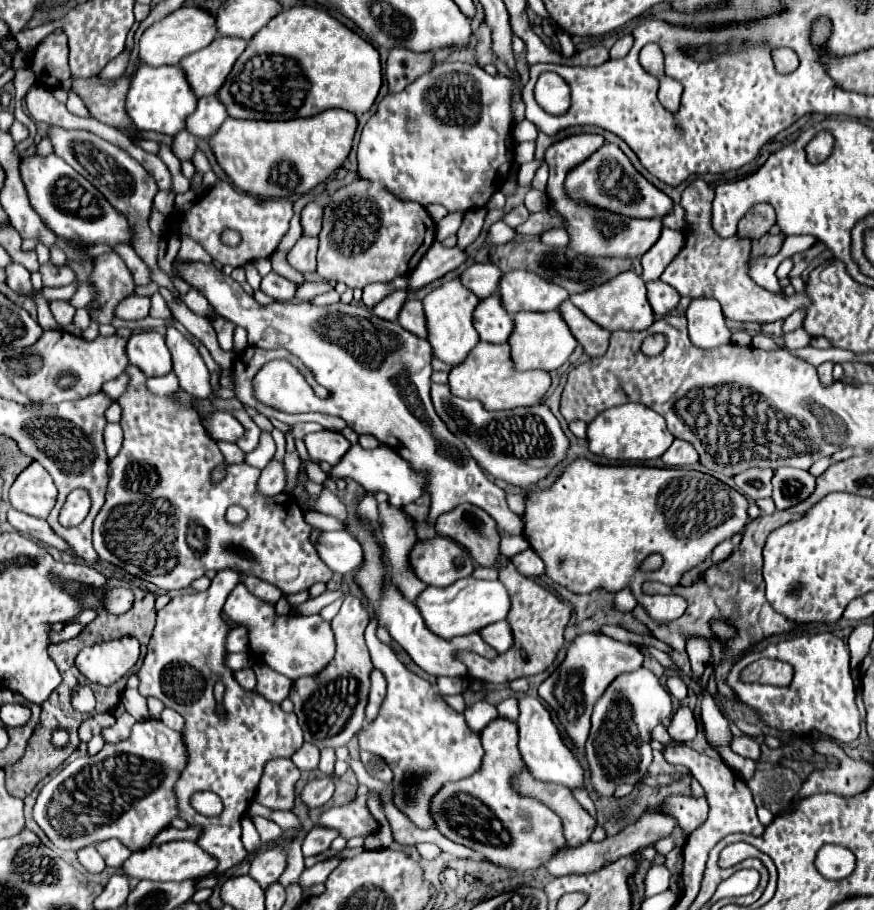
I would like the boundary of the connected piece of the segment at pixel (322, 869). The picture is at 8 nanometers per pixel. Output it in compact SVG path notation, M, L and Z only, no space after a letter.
M331 856L331 858L327 858L327 860L317 862L315 866L303 870L303 874L301 874L301 888L309 888L311 884L321 884L321 882L325 882L327 876L339 866L341 860L343 860L341 856Z

